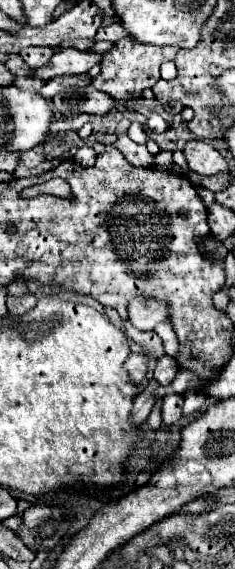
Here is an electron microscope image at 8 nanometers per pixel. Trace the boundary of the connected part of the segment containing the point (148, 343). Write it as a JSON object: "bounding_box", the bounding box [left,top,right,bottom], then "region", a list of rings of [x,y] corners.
{"bounding_box":[124,320,164,358],"region":[[[124,320],[124,328],[126,328],[126,334],[136,344],[140,344],[148,356],[152,356],[152,358],[162,358],[164,356],[162,340],[160,340],[160,336],[154,330],[138,330],[128,320]]]}

